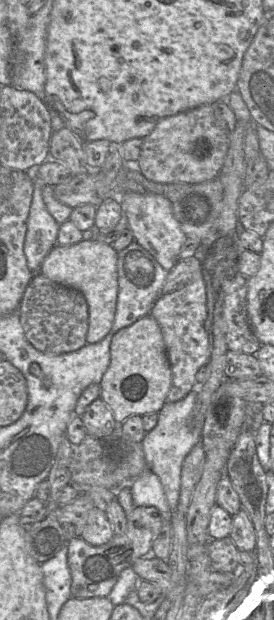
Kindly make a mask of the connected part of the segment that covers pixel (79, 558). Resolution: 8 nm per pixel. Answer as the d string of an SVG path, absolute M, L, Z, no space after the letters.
M140 506L135 507L127 515L125 532L114 535L106 544L92 546L81 537L74 537L67 542L72 597L77 599L108 597L125 569L132 567L140 558L152 557L153 542L164 524L162 514L157 508Z

